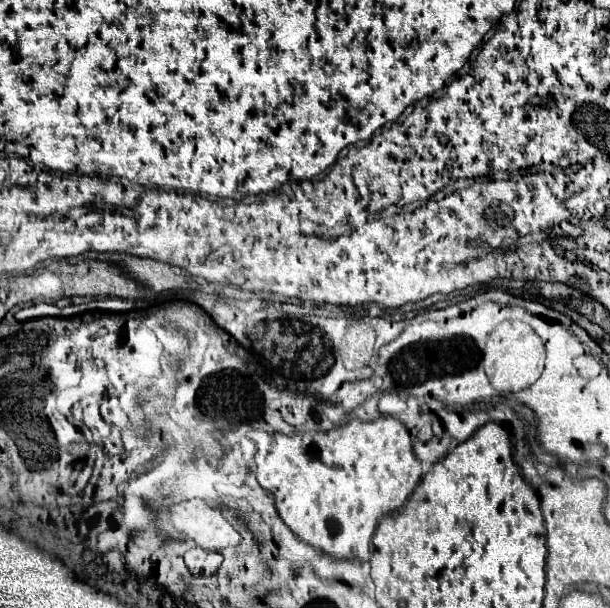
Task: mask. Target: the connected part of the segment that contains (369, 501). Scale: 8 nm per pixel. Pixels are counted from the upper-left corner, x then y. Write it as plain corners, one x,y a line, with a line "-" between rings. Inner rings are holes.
391,416
371,422
351,420
329,432
301,432
285,436
255,430
251,436
257,444
255,464
259,484
275,498
279,518
297,538
301,538
301,542
339,560
349,558
367,562
371,558
371,536
379,524
379,518
399,510
423,476
421,464
413,454
407,428

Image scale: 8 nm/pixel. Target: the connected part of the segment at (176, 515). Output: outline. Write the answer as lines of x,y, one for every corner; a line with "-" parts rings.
203,500
173,504
169,508
169,518
179,532
187,534
205,550
223,550
237,546
241,540
237,530
223,518
221,510
207,506

